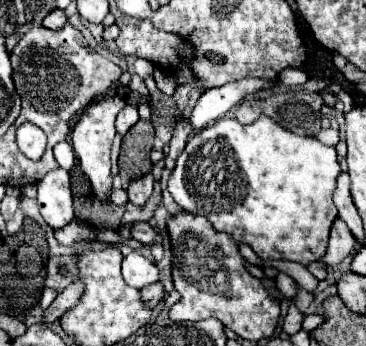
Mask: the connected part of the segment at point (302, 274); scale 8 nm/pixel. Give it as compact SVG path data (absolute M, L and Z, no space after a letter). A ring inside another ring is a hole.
M262 260L261 267L272 267L279 272L288 274L301 288L309 292L313 292L320 282L308 272L305 266L295 262L284 260Z

